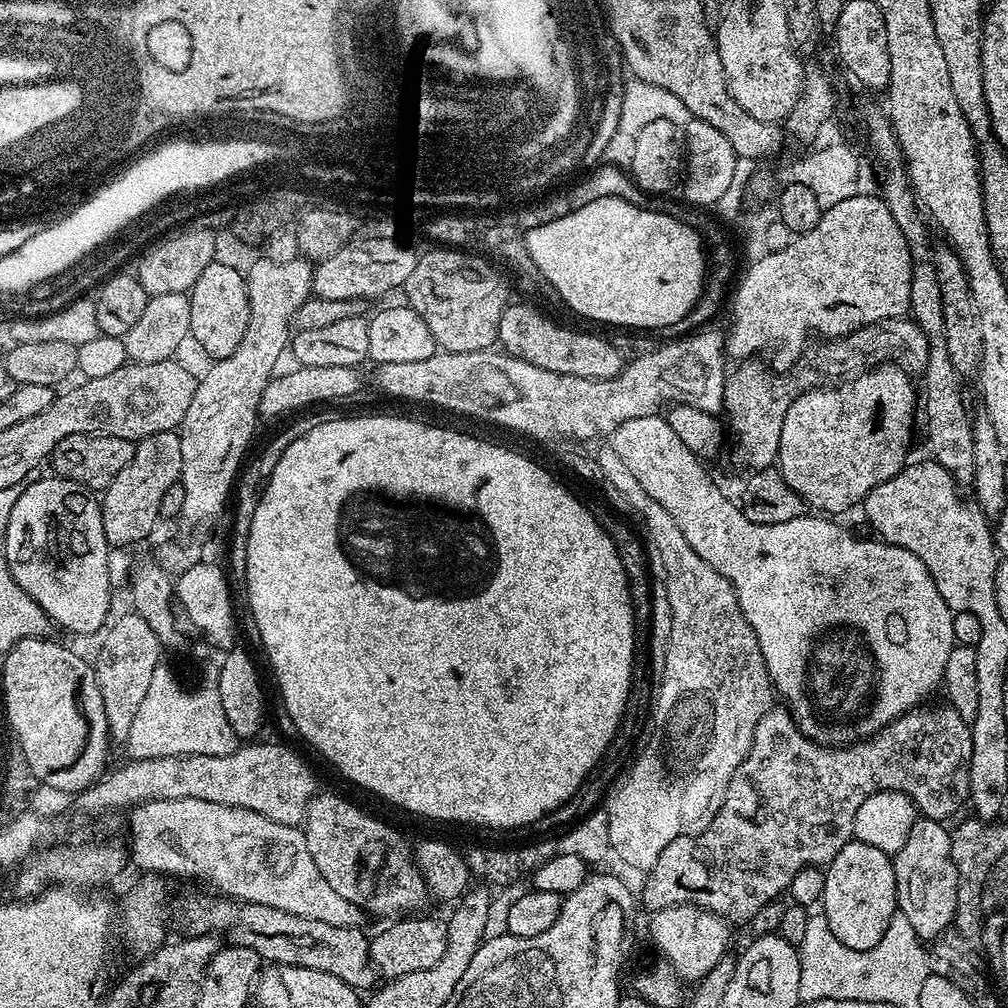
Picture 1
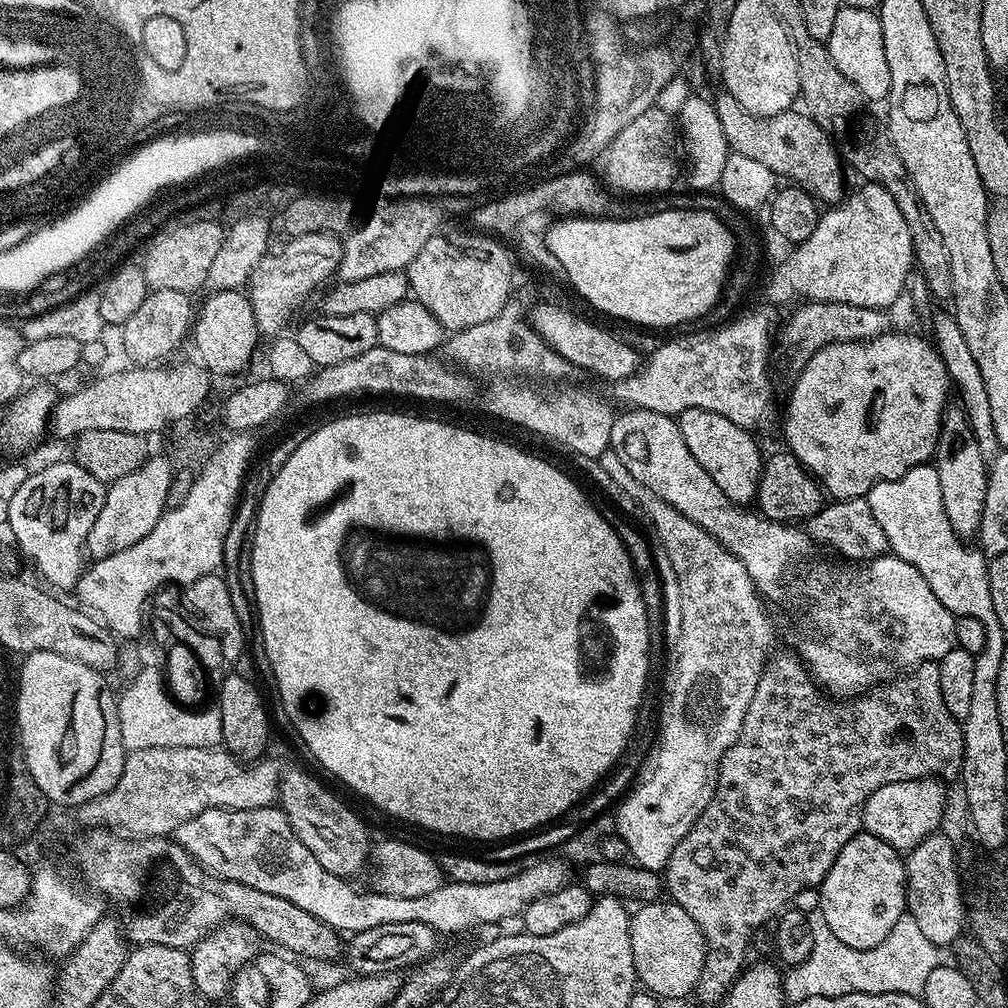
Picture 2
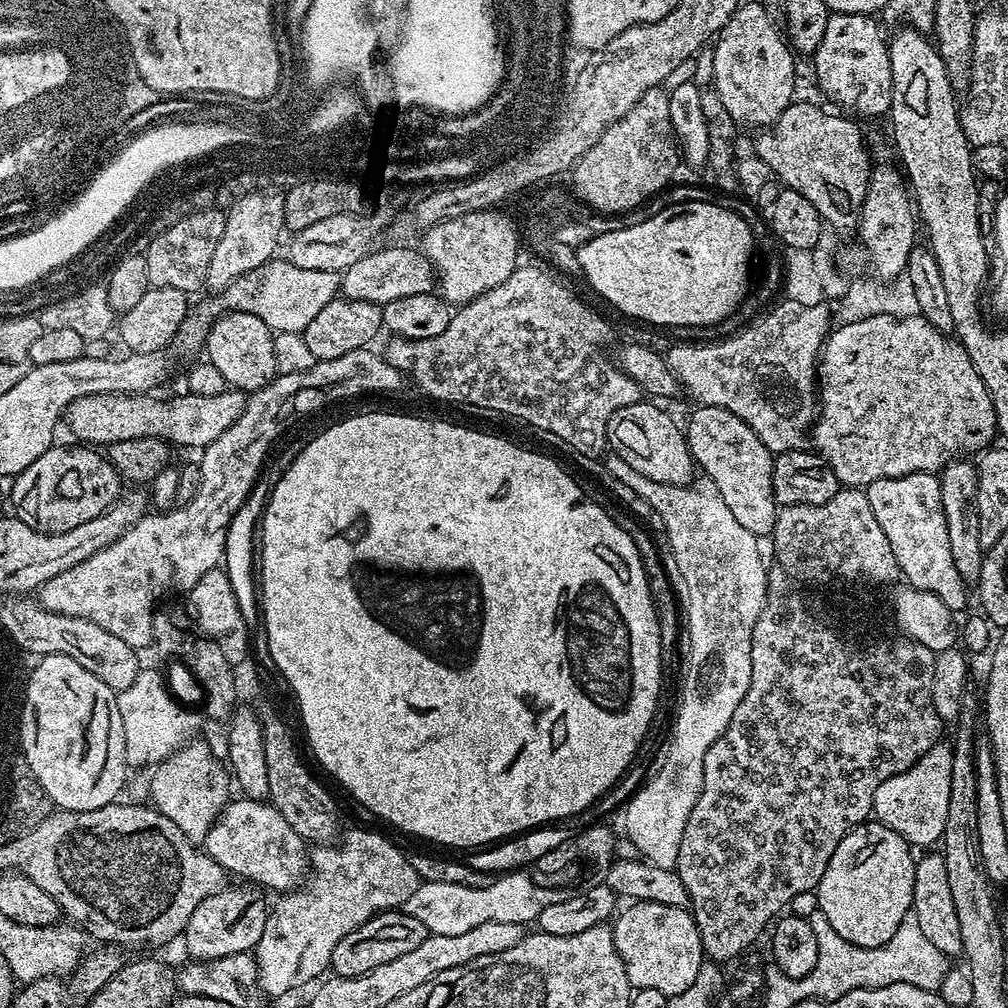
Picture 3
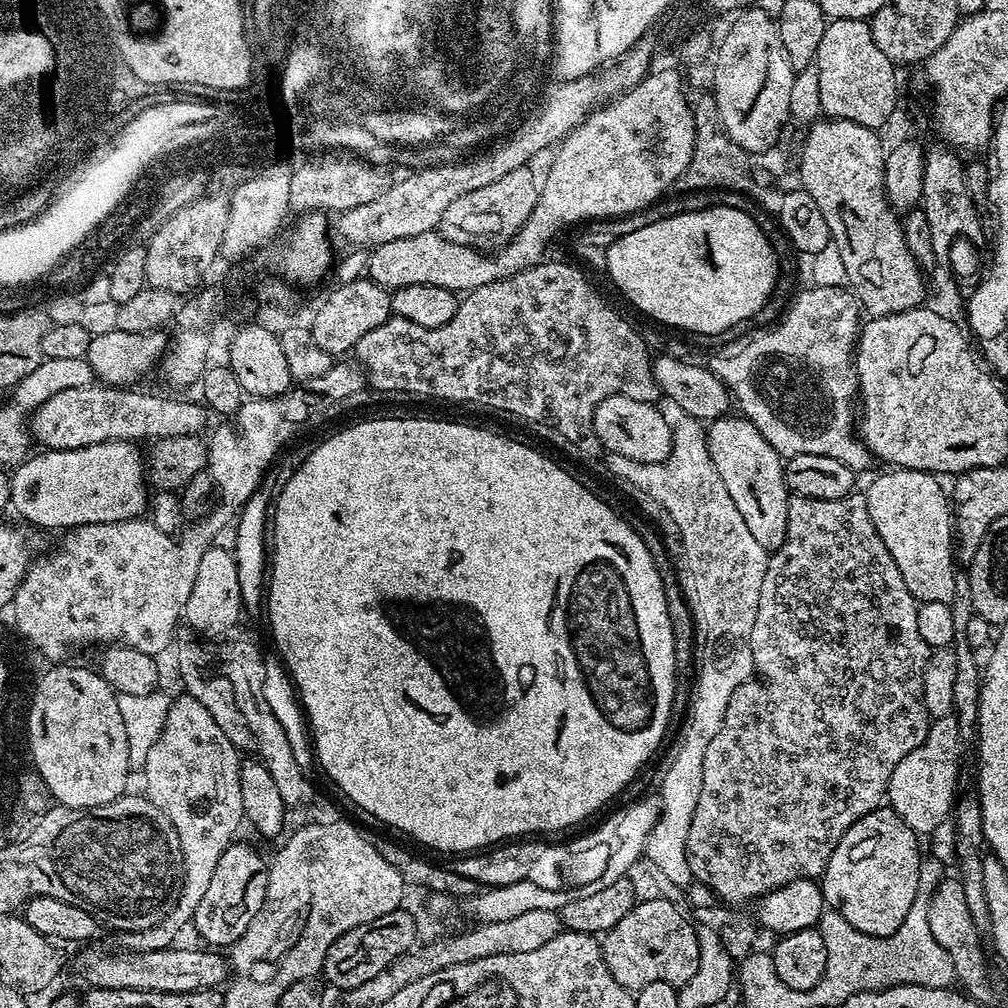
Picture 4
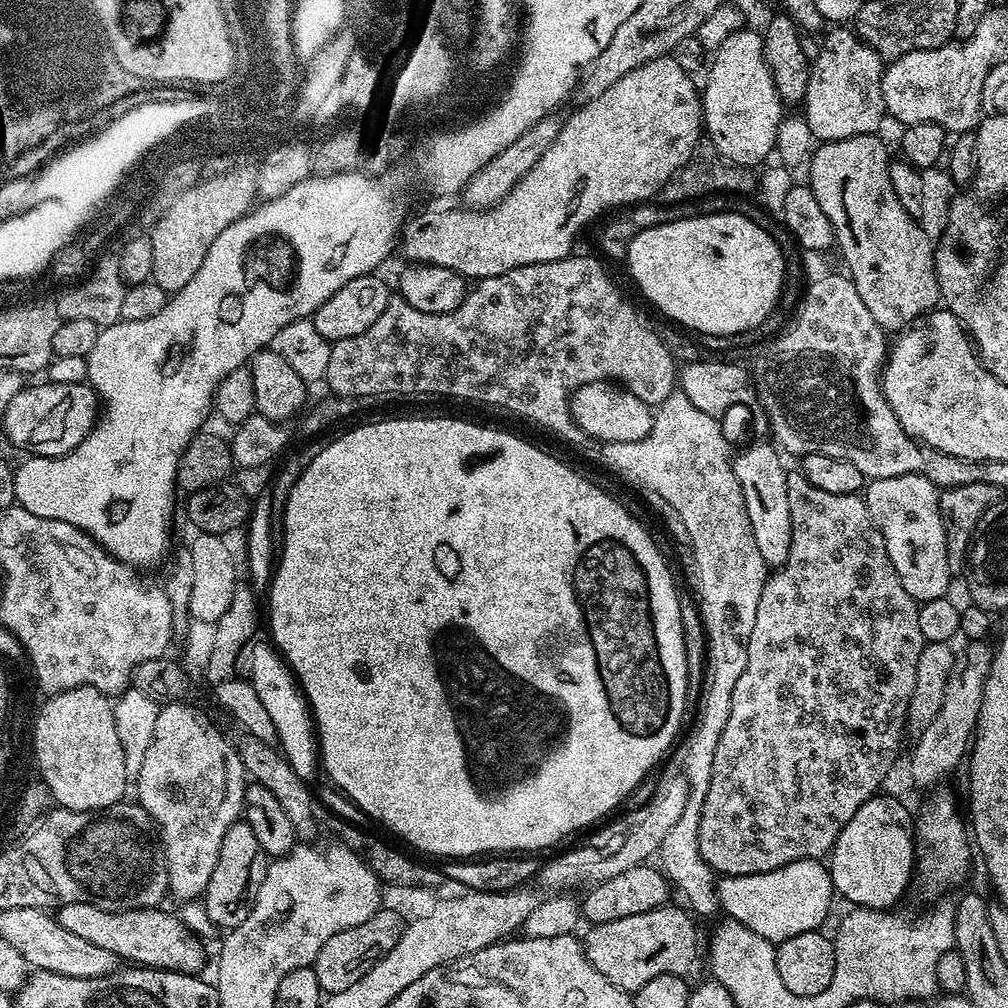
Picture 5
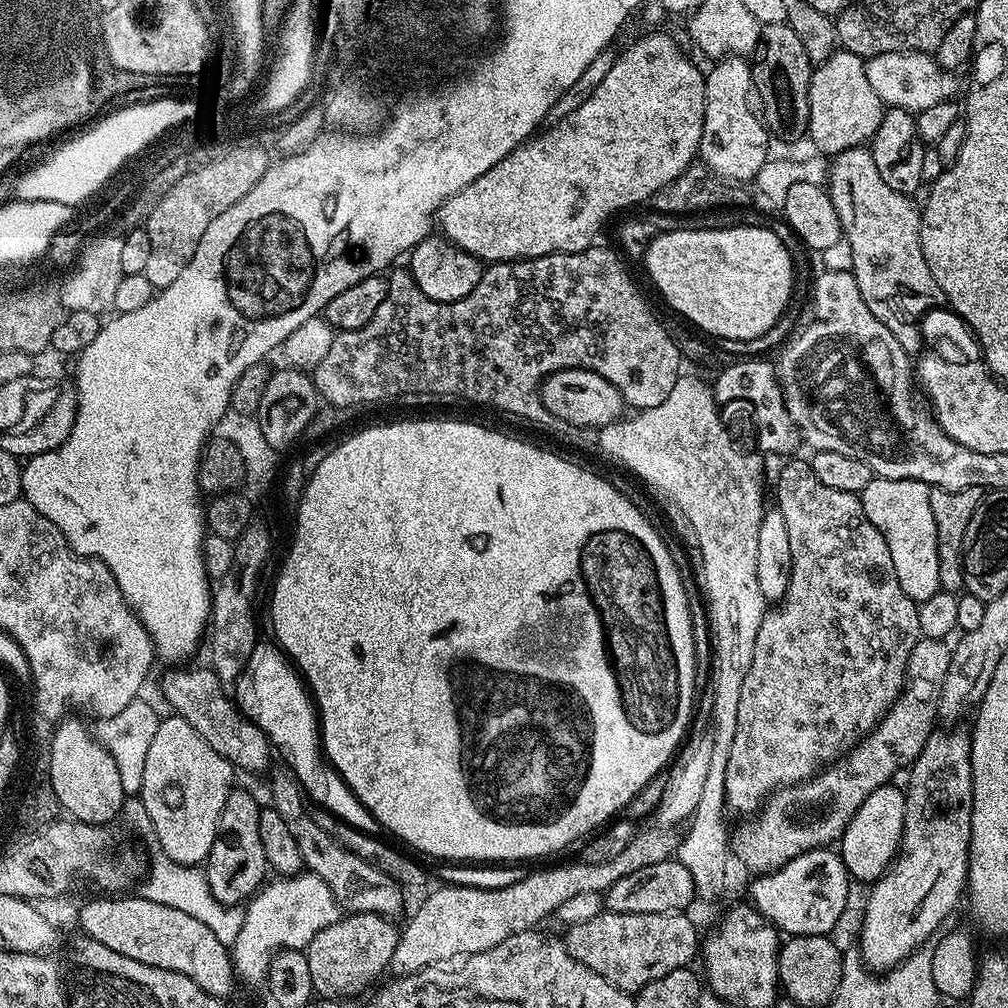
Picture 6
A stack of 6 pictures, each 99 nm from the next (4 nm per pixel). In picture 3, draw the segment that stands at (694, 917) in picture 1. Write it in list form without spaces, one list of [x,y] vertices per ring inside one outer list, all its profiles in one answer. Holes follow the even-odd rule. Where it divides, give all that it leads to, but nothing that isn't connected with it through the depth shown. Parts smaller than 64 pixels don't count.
[[[635,901],[629,903],[628,909],[621,911],[615,917],[612,933],[618,954],[626,966],[628,981],[633,989],[662,990],[662,994],[671,997],[684,992],[688,986],[694,984],[704,961],[704,948],[701,946],[700,931],[696,920],[689,909],[668,906],[654,901]]]

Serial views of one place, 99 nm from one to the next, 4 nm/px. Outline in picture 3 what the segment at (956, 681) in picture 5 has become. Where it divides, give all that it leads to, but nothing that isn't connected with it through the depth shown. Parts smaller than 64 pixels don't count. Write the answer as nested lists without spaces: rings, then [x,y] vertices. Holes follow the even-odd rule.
[[[941,742],[926,750],[910,770],[902,770],[878,786],[872,803],[875,819],[902,834],[904,841],[917,849],[937,843],[946,830],[946,810],[950,810],[950,770],[954,770],[951,743]]]

